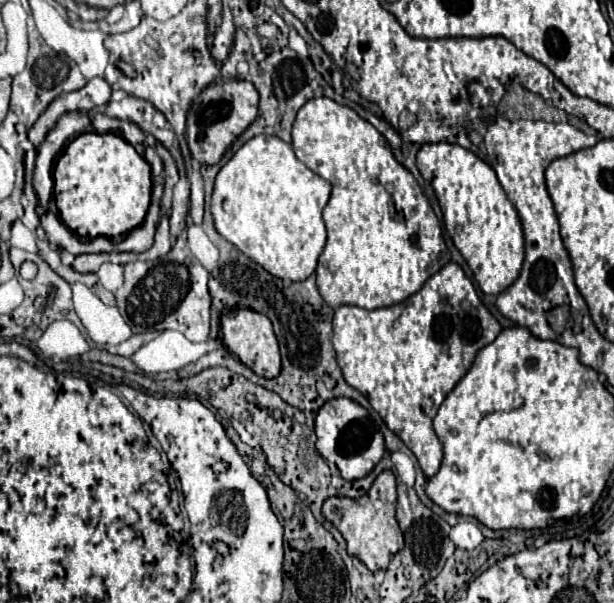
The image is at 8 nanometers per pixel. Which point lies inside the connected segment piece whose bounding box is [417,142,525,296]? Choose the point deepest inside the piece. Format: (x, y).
(483, 224)

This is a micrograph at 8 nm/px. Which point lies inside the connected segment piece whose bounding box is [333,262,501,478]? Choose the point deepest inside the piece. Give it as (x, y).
(405, 359)

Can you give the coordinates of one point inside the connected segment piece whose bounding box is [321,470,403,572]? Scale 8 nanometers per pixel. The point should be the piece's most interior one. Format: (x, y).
(368, 524)

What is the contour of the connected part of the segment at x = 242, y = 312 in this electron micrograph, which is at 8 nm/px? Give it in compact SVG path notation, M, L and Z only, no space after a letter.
M239 308L233 312L223 312L221 316L221 336L223 344L235 354L247 368L251 368L257 376L273 378L281 372L281 356L279 356L279 344L273 334L271 320L255 310L249 308Z

